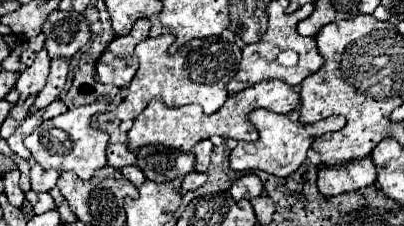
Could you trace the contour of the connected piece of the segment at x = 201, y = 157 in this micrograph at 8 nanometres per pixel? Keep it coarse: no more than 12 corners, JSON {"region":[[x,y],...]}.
{"region":[[211,140],[195,144],[195,170],[207,170]]}

